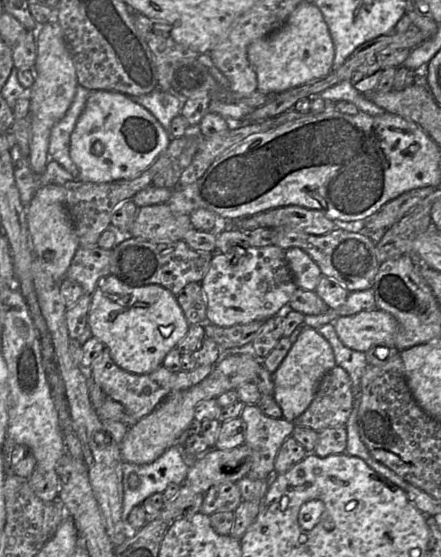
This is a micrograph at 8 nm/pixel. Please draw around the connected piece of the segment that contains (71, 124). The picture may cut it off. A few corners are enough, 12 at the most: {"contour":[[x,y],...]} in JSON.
{"contour":[[77,85],[63,118],[55,124],[48,147],[50,159],[72,176],[70,136],[84,110],[90,90]]}

